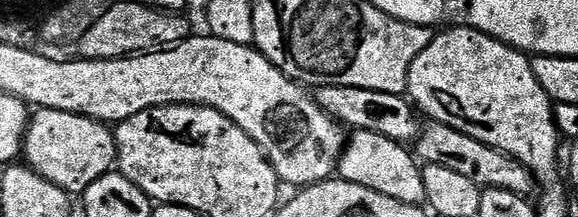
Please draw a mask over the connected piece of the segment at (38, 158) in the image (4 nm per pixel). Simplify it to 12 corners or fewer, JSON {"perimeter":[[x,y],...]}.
{"perimeter":[[37,109],[22,158],[70,196],[116,166],[116,135]]}

